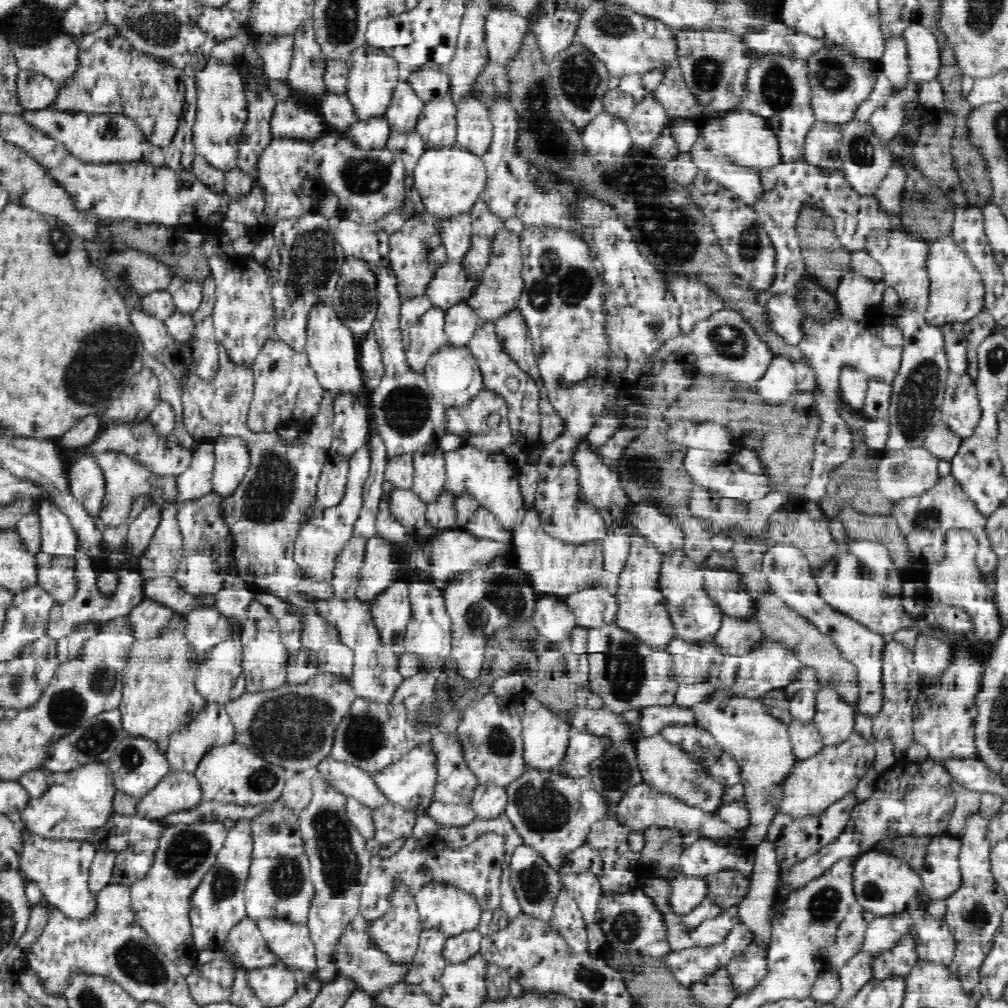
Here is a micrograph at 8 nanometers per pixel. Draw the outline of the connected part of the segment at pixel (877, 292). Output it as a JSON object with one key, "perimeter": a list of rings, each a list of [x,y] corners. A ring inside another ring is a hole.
{"perimeter":[[[851,270],[840,280],[834,297],[842,315],[860,321],[867,315],[870,305],[882,304],[886,287],[882,280],[875,281]]]}

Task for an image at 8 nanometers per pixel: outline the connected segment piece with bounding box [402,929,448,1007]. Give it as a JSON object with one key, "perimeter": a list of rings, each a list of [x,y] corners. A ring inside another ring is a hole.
{"perimeter":[[[423,929],[417,951],[409,963],[410,972],[402,980],[406,984],[418,985],[436,1007],[441,1007],[443,996],[441,977],[444,967],[448,964],[441,953],[446,939],[447,936],[438,929]]]}

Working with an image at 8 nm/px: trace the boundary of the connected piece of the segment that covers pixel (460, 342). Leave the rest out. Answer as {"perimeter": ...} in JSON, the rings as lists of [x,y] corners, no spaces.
{"perimeter":[[[467,303],[450,306],[445,311],[447,344],[456,348],[466,347],[480,323],[479,316]]]}

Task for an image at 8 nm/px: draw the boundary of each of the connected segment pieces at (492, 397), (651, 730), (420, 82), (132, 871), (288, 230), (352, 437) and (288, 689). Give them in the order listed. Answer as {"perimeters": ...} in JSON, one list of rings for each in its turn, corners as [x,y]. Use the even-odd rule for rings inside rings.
{"perimeters":[[[[482,390],[474,400],[459,407],[447,407],[445,410],[446,432],[461,438],[461,444],[470,445],[486,454],[503,454],[504,450],[512,444],[513,434],[507,417],[507,404],[505,400],[494,391]],[[488,416],[500,416],[498,426],[488,424]]],[[[676,703],[670,706],[648,706],[640,710],[640,737],[649,737],[674,724],[694,724],[689,707]]],[[[428,64],[410,75],[408,80],[425,104],[451,97],[453,81],[447,67]]],[[[147,838],[135,841],[133,844],[128,845],[125,849],[122,849],[115,856],[115,865],[110,883],[116,883],[128,887],[132,881],[142,878],[146,872],[148,872],[150,865],[153,863],[157,848],[158,839]]],[[[316,210],[300,218],[276,222],[271,237],[275,251],[263,266],[273,298],[275,335],[290,343],[294,350],[304,351],[309,316],[335,294],[346,254],[332,234],[327,218]]],[[[338,396],[333,402],[334,422],[329,454],[339,455],[349,461],[352,454],[362,449],[369,437],[369,403],[349,396]]],[[[321,671],[303,684],[287,683],[276,690],[256,694],[244,692],[240,698],[227,702],[225,707],[234,725],[236,743],[261,755],[268,762],[284,767],[289,774],[312,773],[318,761],[330,755],[333,734],[342,717],[348,712],[354,697],[356,695],[350,677],[332,671]]]]}

